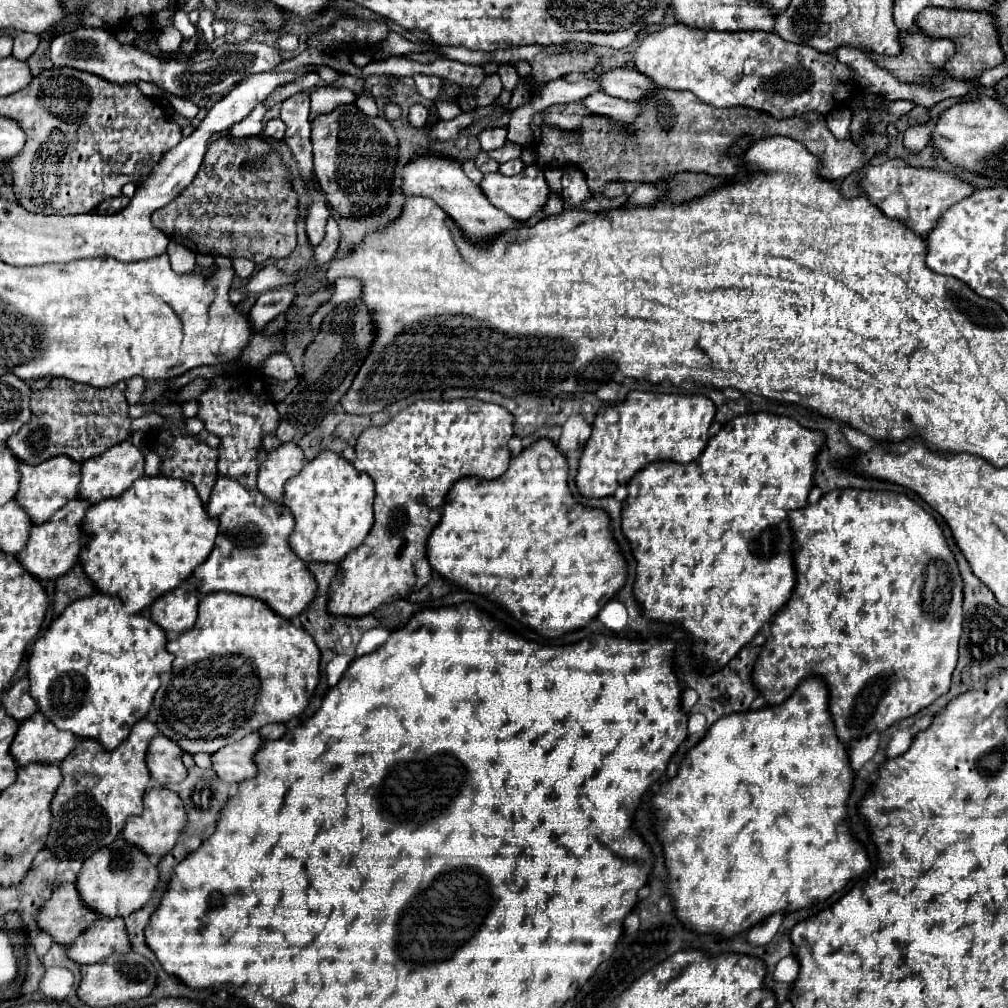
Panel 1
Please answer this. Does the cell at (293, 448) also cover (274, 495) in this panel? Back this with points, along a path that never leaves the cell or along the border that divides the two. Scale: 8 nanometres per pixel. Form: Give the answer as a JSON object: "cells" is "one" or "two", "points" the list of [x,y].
{"cells":"one","points":[[277,477],[277,489]]}

